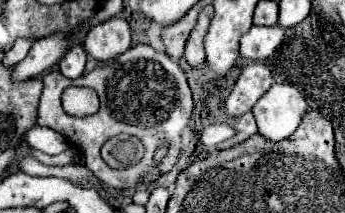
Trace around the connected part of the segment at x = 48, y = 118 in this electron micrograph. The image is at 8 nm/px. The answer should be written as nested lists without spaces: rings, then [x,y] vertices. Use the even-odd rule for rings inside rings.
[[[137,44],[137,46],[129,48],[127,52],[123,52],[121,56],[107,60],[107,62],[97,62],[97,60],[91,62],[91,60],[93,58],[89,58],[89,64],[87,64],[87,70],[83,72],[83,76],[79,76],[75,80],[67,80],[59,72],[45,74],[43,94],[41,94],[39,108],[37,108],[37,124],[53,128],[57,132],[63,132],[63,136],[75,148],[83,150],[85,166],[111,188],[119,188],[119,190],[137,188],[145,182],[147,172],[151,168],[159,168],[159,174],[167,174],[177,164],[177,160],[183,152],[181,136],[183,136],[185,128],[189,126],[189,118],[191,118],[191,110],[193,110],[191,90],[187,86],[183,68],[177,62],[173,62],[167,54],[157,52],[147,44]],[[71,84],[87,86],[97,92],[97,96],[101,98],[101,108],[97,114],[85,116],[85,118],[71,118],[63,112],[61,94]],[[121,132],[143,140],[145,156],[137,166],[113,170],[103,162],[99,150],[105,140],[109,140],[111,136],[117,136]],[[161,146],[167,148],[167,154],[163,156],[163,160],[155,162],[153,160],[155,152]]]

